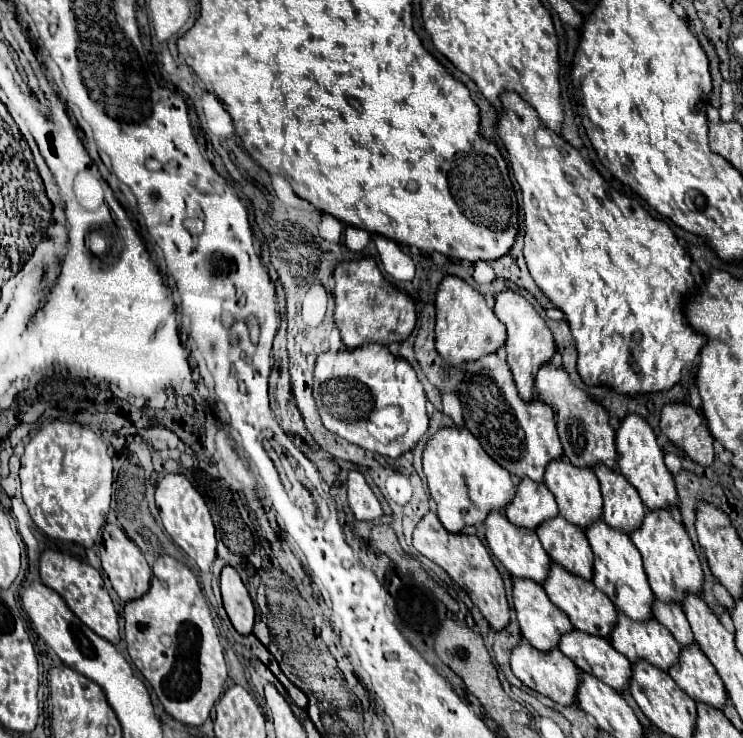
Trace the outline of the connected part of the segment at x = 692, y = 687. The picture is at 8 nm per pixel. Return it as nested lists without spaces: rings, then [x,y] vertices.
[[[698,644],[686,650],[682,648],[678,664],[674,664],[668,674],[694,702],[708,704],[716,710],[726,706],[726,688]]]

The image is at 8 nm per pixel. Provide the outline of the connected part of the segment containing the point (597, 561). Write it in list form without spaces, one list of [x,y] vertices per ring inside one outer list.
[[[602,520],[594,522],[586,530],[586,538],[588,538],[590,548],[594,552],[594,578],[592,578],[592,584],[598,590],[602,590],[612,600],[616,610],[626,614],[630,620],[638,620],[638,622],[650,620],[652,618],[654,594],[650,592],[650,584],[646,580],[644,568],[642,568],[640,552],[636,550],[632,540],[624,532],[606,526]]]

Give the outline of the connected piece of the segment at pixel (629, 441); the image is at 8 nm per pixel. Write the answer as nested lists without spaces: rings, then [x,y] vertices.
[[[628,414],[616,434],[616,456],[620,474],[638,490],[644,506],[648,510],[670,510],[678,506],[674,476],[664,466],[664,454],[656,444],[656,436],[648,422],[638,414]]]

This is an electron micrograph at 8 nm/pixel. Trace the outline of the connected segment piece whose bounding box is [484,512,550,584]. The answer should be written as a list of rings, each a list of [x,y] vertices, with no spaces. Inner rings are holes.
[[[490,512],[484,526],[486,526],[488,548],[500,560],[500,564],[512,574],[512,578],[528,578],[528,580],[534,580],[536,584],[544,584],[544,580],[548,578],[548,572],[550,572],[550,558],[544,552],[536,532],[514,528],[514,524],[510,524],[506,520],[506,516],[500,512]]]

